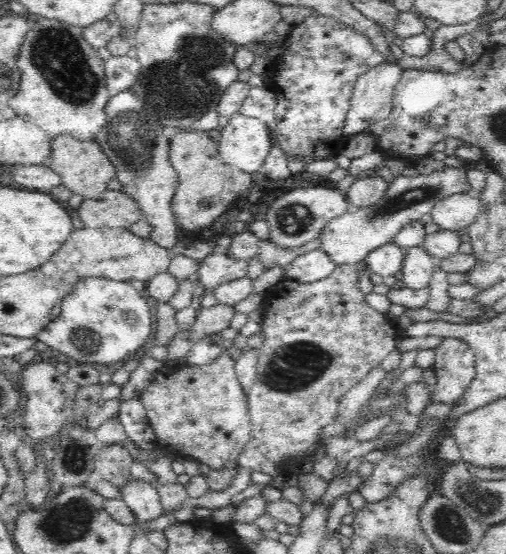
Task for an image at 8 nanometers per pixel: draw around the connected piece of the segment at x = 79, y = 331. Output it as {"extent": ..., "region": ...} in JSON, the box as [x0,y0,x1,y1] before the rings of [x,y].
{"extent":[38,277,152,365],"region":[[[88,277],[80,279],[62,300],[62,313],[39,332],[38,340],[80,364],[113,365],[146,352],[152,324],[151,308],[129,281]]]}

